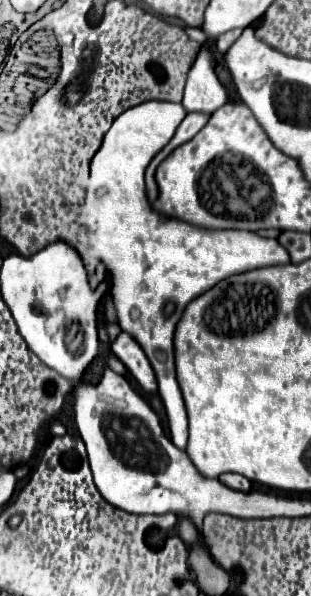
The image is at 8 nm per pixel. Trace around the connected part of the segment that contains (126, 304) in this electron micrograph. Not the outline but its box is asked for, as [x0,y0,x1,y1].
[87,101,291,449]

